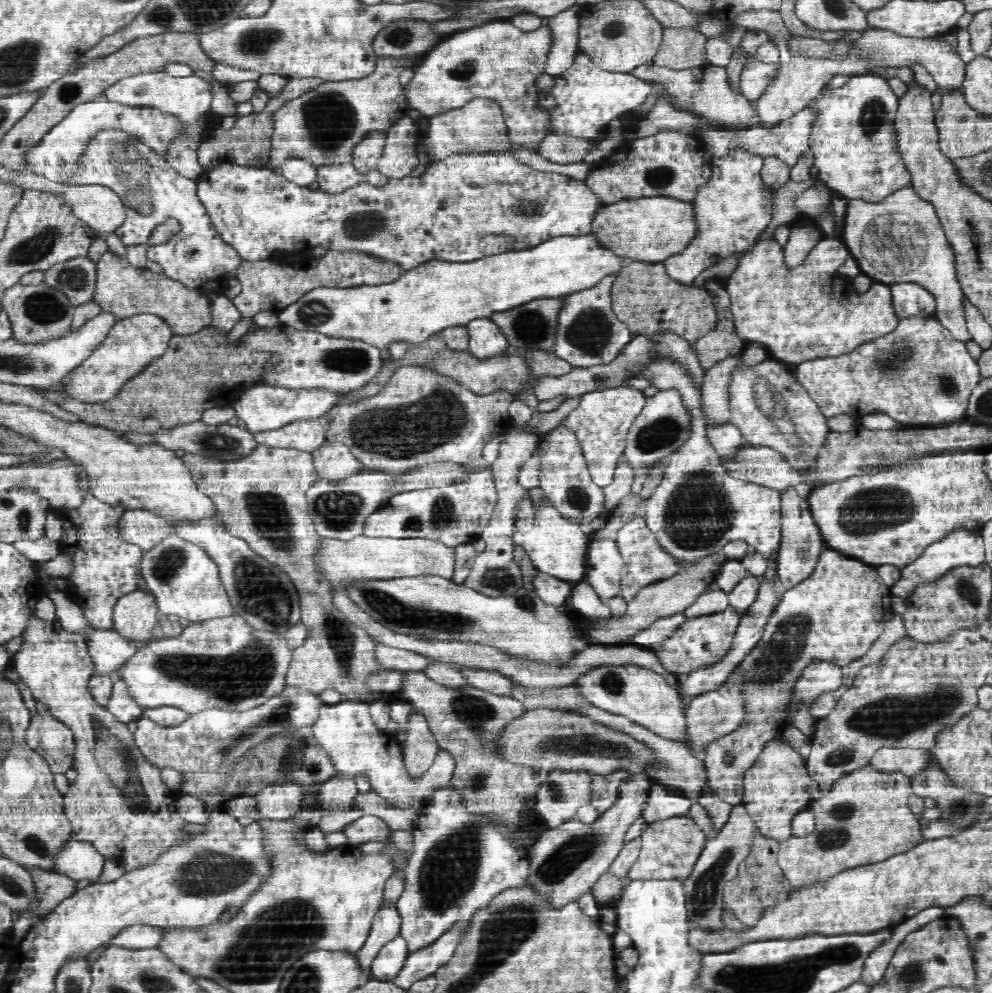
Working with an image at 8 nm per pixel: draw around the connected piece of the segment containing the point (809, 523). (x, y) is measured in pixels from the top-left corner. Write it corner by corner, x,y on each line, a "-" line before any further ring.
794,487
785,488
781,492
781,513
781,544
776,558
776,570
778,582
789,589
812,576
824,543
818,527
815,526
808,500
799,497

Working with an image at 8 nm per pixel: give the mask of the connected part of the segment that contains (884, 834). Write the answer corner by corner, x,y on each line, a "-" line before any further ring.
870,765
850,772
832,784
827,792
817,794
812,801
808,810
814,814
814,832
808,836
800,838
792,836
779,841
777,858
779,872
784,873
784,877
788,879
794,889
800,889
802,886
828,880
844,870
879,863
886,860
887,857
909,851
917,844
924,842
924,833
921,832
918,819
910,811
909,799
912,796
911,778
900,772
887,774
879,772

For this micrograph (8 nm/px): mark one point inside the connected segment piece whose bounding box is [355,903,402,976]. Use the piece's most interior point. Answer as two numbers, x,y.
386,925

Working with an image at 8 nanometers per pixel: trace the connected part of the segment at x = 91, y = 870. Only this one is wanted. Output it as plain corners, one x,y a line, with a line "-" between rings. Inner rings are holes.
70,837
51,858
56,873
74,881
88,880
91,884
101,880
106,859
90,844

